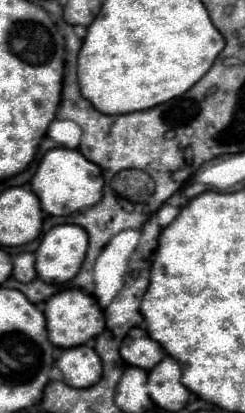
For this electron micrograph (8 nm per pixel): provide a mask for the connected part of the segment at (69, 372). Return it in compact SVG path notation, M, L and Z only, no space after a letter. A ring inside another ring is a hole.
M85 344L63 350L57 366L63 372L63 380L73 388L89 388L101 378L101 358Z

